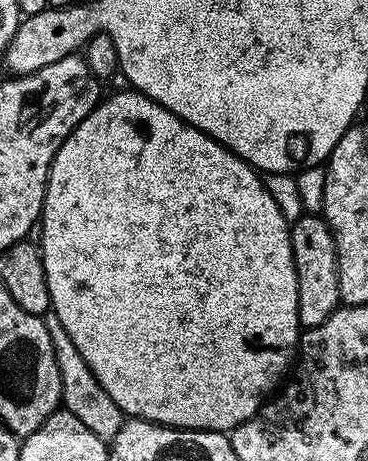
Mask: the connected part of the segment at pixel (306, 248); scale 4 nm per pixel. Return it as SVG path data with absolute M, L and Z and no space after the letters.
M306 213L291 224L289 236L299 281L299 321L305 329L323 325L323 321L327 321L341 303L337 250L329 223L320 214Z

